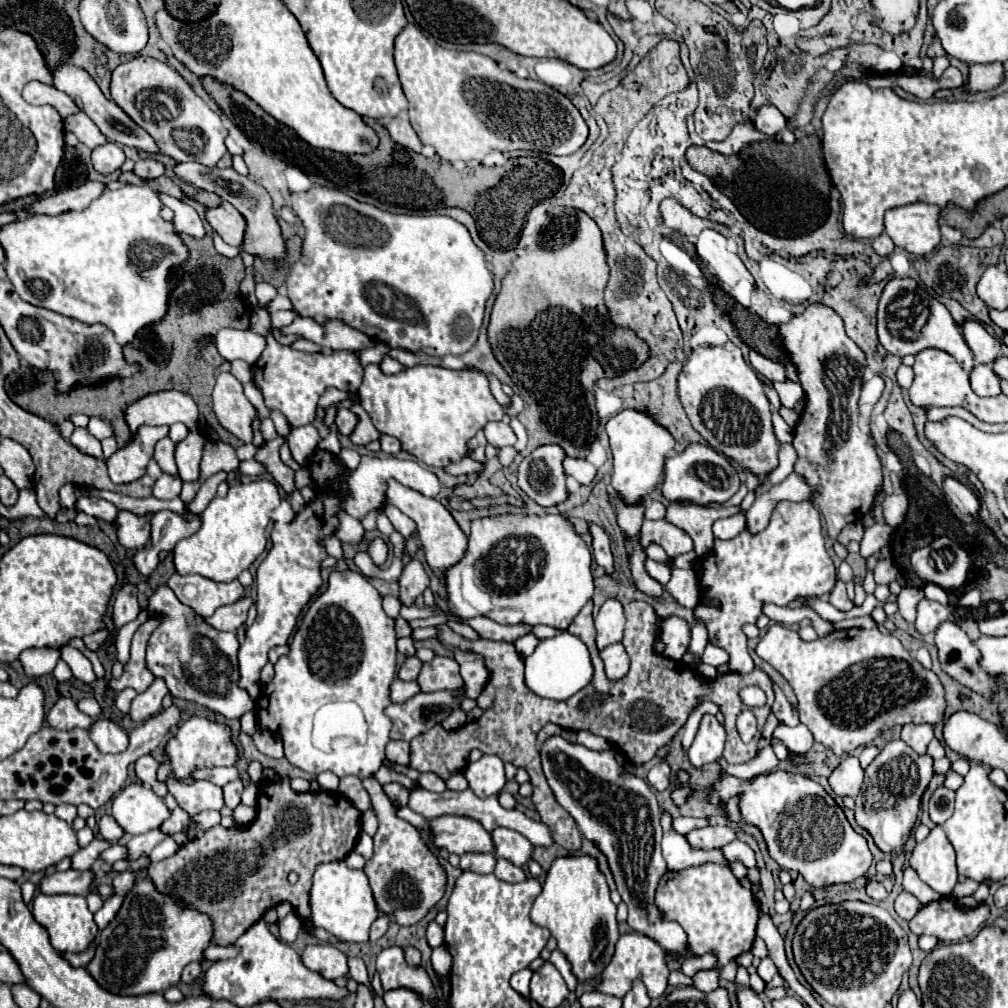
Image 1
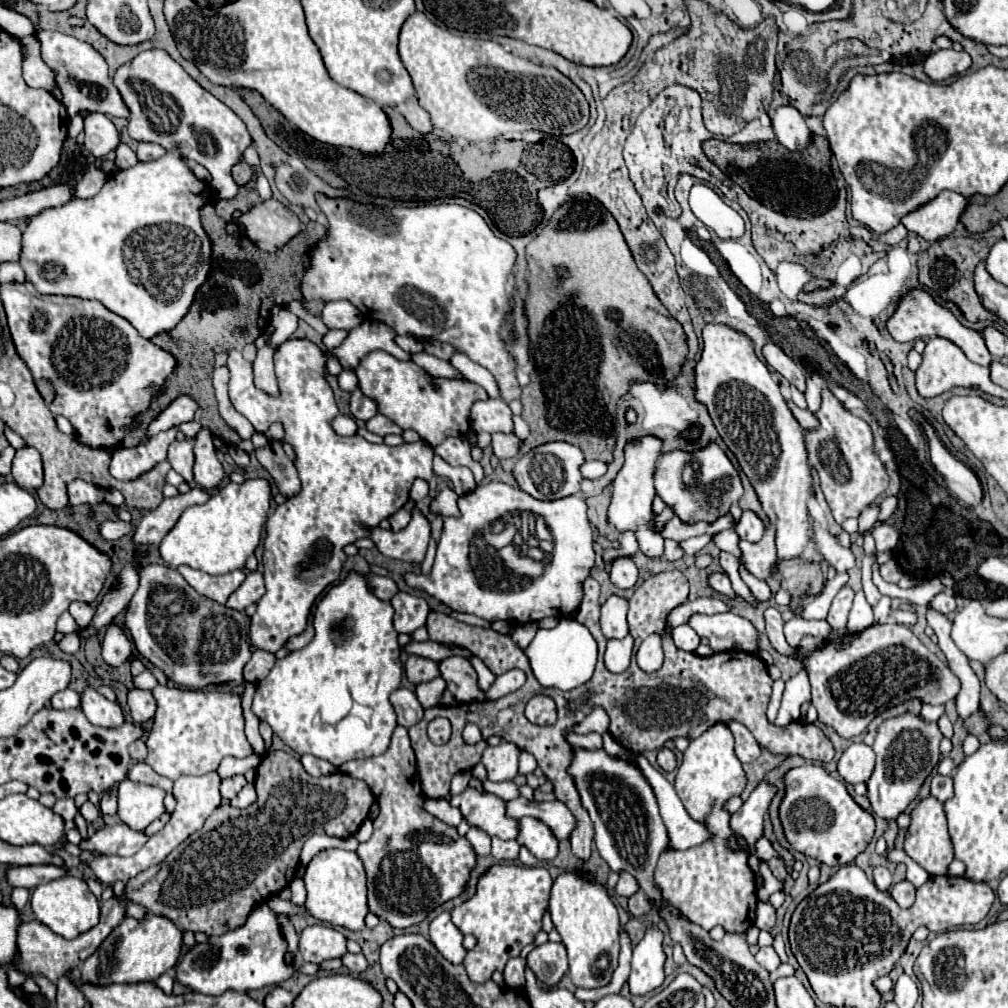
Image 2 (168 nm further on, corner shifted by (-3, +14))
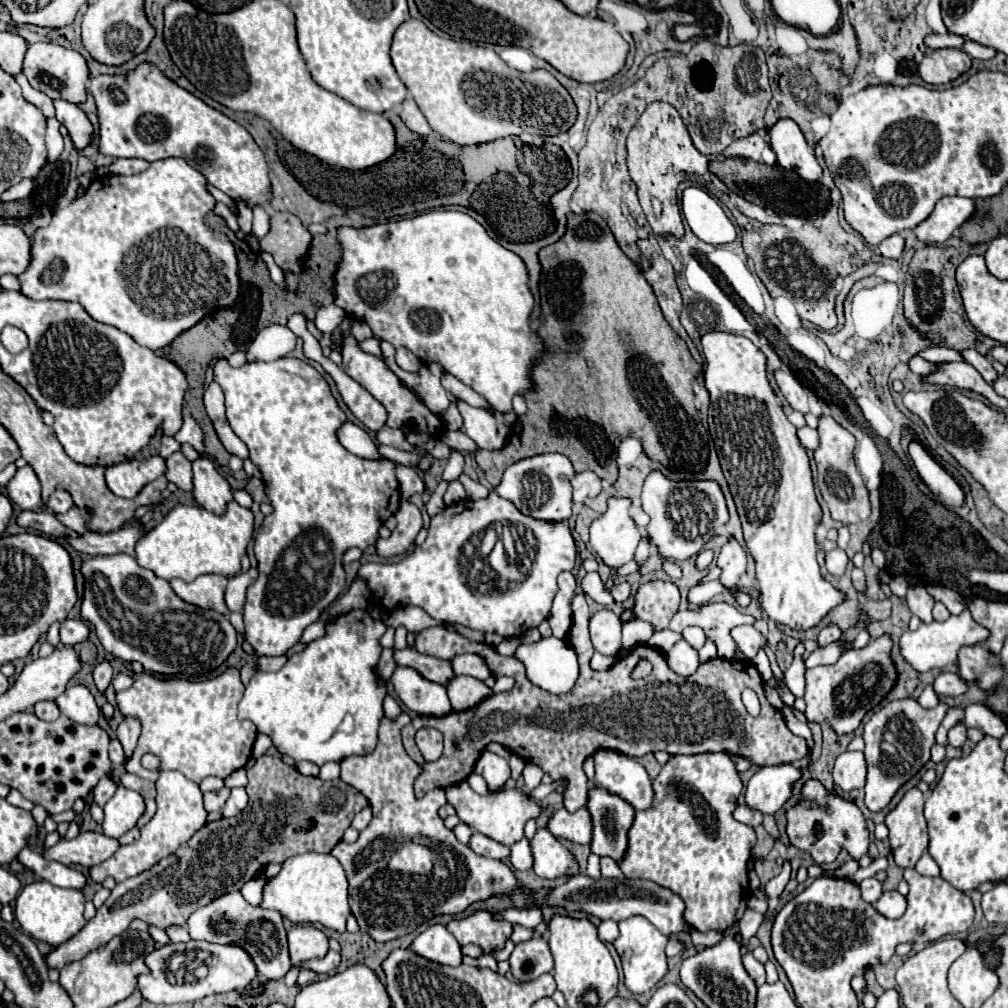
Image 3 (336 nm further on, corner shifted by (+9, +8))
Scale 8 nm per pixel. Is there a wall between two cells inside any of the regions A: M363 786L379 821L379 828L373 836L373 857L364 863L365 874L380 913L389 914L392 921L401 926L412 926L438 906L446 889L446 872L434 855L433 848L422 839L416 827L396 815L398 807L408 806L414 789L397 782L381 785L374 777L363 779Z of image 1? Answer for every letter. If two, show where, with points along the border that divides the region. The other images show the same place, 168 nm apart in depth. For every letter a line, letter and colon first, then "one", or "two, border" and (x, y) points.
A: two, border (382, 785), (384, 794), (397, 807)

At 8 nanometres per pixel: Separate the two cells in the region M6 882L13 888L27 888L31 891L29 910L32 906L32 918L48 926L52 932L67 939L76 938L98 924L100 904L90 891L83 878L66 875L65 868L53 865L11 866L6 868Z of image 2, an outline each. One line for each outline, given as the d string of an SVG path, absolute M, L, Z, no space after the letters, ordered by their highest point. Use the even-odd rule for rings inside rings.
M53 865L11 866L3 871L6 882L10 886L27 888L28 891L32 891L42 884L47 884L51 880L62 878L67 873L65 868Z
M65 875L34 888L31 891L28 906L29 910L32 906L32 912L34 912L31 915L32 918L48 926L59 936L72 939L98 924L100 904L94 896L83 878Z

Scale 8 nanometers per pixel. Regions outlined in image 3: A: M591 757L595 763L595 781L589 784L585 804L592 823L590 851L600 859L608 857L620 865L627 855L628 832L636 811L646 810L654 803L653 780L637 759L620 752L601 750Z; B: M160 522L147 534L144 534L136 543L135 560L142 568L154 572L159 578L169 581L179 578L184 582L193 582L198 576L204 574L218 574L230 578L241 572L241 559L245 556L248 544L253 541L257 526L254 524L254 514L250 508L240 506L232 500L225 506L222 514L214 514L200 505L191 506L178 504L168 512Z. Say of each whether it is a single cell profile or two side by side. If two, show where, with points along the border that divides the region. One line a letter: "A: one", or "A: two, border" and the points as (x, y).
A: two, border (593, 782), (612, 794), (619, 795), (637, 810)
B: one

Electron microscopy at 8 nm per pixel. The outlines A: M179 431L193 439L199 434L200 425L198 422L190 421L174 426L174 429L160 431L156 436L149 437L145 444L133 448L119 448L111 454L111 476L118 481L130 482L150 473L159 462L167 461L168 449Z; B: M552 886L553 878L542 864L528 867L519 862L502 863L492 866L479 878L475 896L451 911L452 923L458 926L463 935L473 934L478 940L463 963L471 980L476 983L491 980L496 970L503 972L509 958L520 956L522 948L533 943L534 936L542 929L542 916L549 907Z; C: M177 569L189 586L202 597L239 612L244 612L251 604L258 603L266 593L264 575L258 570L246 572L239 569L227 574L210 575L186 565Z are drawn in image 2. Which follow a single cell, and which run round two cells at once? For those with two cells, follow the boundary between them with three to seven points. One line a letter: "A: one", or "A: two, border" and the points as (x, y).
A: one
B: one
C: two, border (246, 572), (241, 584), (227, 598), (226, 604)

